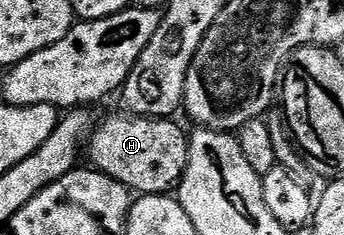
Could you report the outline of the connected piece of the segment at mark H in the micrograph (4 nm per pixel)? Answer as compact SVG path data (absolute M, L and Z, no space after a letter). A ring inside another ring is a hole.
M131 113L119 114L91 132L86 143L86 151L92 154L91 166L137 196L171 192L179 184L188 164L189 132L172 123L176 121L171 118L150 119Z

